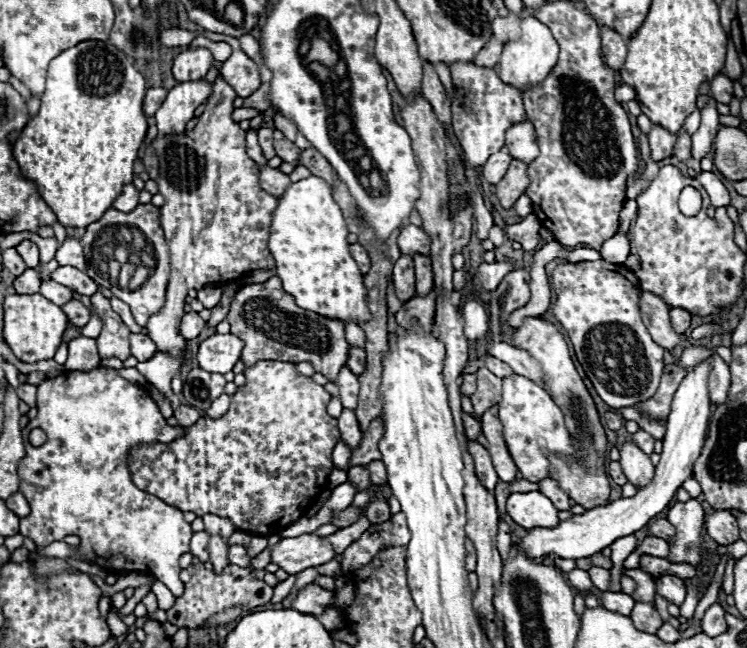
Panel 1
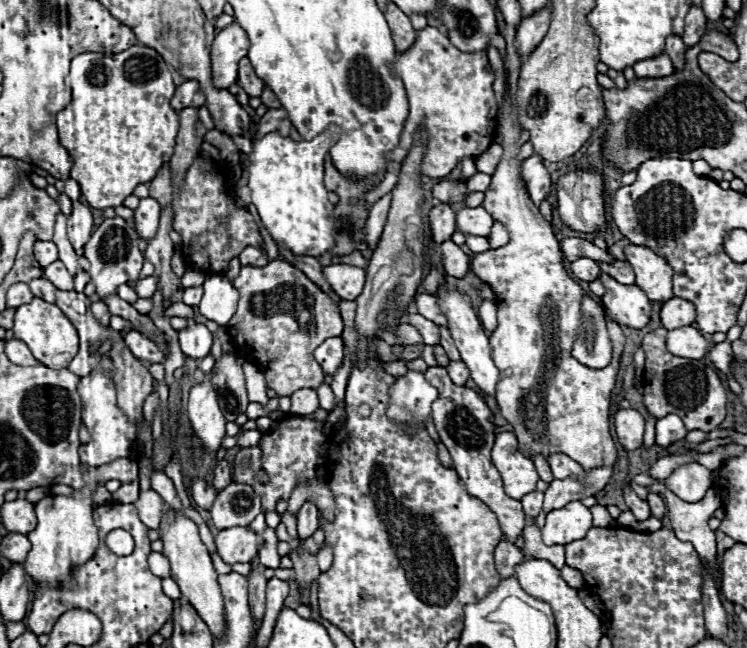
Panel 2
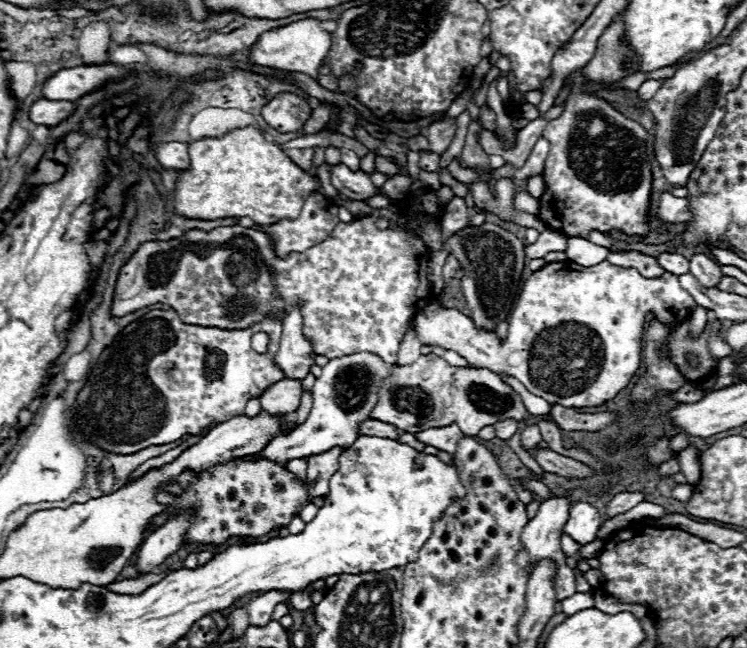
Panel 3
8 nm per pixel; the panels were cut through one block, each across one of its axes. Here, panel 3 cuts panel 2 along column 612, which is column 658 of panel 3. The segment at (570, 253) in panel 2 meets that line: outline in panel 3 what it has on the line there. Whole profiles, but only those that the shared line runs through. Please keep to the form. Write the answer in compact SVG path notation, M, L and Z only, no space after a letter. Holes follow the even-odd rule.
M660 254L658 262L666 272L672 272L676 276L690 272L690 262L680 254Z

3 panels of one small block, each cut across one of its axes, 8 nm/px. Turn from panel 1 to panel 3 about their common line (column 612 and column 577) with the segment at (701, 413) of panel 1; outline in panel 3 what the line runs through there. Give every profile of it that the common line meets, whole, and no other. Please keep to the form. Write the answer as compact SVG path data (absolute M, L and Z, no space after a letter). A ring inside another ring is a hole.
M580 500L570 506L570 514L568 514L568 522L564 524L564 532L572 536L576 542L588 544L596 538L596 532L602 526L602 522L604 520L600 512L592 504Z

